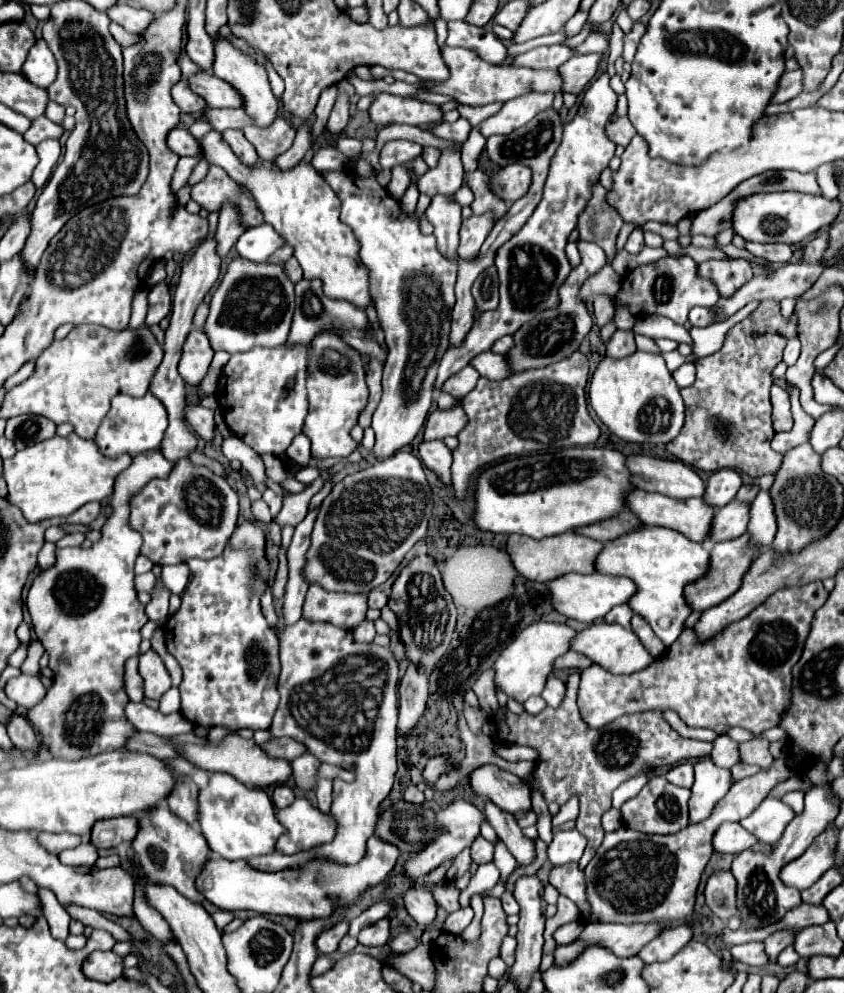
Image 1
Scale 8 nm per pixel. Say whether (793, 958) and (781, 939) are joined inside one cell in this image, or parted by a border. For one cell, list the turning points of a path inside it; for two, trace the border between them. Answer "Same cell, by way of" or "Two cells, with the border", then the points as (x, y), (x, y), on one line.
Two cells, with the border (776, 964), (780, 953), (790, 945), (794, 945)

